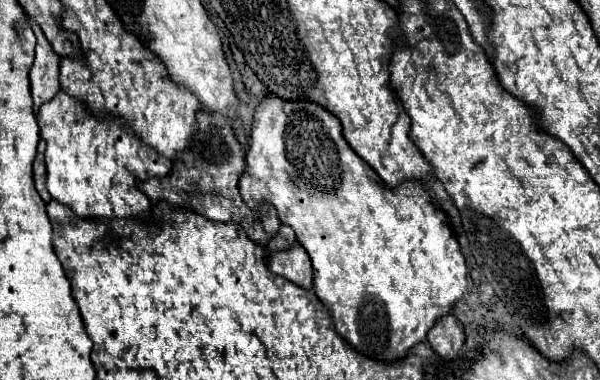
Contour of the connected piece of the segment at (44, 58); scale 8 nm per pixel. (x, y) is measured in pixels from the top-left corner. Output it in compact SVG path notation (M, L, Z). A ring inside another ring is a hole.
M30 17L30 25L38 39L34 65L30 69L30 89L32 89L32 99L34 99L34 111L38 111L38 105L50 101L60 91L60 81L58 81L60 57L54 53L40 25L32 17Z

